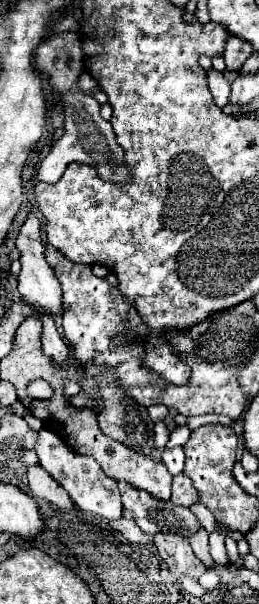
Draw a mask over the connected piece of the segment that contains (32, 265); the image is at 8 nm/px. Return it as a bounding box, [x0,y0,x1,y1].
[17,215,63,317]

